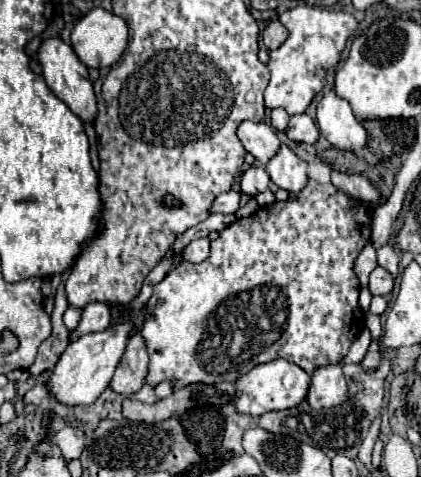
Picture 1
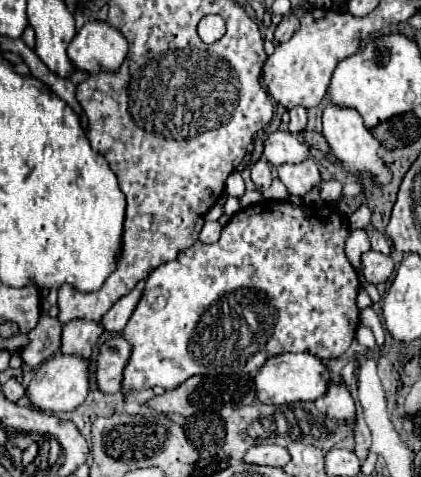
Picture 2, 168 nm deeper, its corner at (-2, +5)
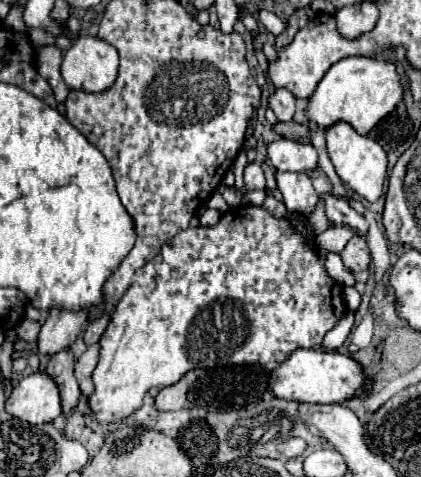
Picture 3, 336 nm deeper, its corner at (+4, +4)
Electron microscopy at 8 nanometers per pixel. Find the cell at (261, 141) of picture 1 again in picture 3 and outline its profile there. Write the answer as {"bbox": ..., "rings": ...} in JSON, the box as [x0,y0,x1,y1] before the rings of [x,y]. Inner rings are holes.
{"bbox":[268,139,318,171],"rings":[[[278,139],[268,145],[268,159],[282,171],[312,171],[318,167],[318,153],[310,143]]]}

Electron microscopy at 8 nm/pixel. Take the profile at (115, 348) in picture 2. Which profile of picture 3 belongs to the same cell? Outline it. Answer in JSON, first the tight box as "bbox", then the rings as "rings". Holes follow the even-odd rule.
{"bbox":[74,345,98,395],"rings":[[[92,345],[88,347],[82,357],[76,361],[76,367],[74,367],[74,375],[78,379],[78,385],[80,385],[80,391],[84,395],[90,395],[94,391],[94,385],[92,385],[92,371],[98,363],[98,345]]]}

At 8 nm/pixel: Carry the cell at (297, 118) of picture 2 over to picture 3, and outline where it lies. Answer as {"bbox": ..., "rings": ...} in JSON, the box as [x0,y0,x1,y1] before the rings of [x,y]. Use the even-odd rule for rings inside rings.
{"bbox":[268,89,296,121],"rings":[[[276,89],[270,97],[268,97],[268,107],[276,113],[278,121],[292,121],[294,109],[296,109],[296,99],[290,91],[286,89]]]}

